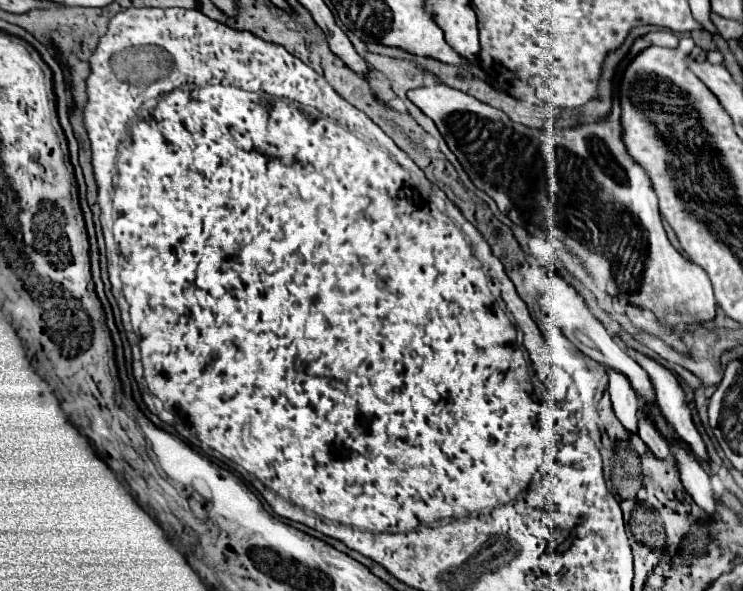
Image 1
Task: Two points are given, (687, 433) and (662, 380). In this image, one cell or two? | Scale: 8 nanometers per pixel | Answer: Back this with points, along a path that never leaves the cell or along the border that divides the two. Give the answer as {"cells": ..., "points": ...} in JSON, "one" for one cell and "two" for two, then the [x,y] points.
{"cells":"one","points":[[673,407]]}

